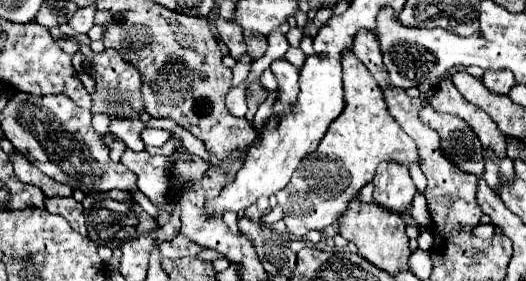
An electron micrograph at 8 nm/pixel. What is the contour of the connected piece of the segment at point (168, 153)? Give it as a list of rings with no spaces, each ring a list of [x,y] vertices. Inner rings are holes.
[[[173,135],[163,146],[145,146],[145,149],[150,152],[151,156],[162,155],[166,157],[171,157],[179,141],[180,139]]]

